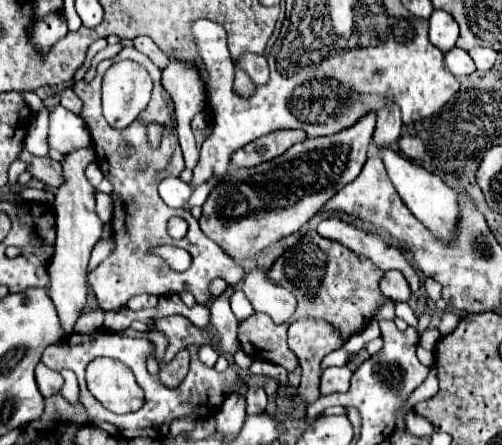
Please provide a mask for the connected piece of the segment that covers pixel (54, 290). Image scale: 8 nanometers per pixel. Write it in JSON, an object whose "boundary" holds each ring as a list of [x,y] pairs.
{"boundary":[[[75,149],[63,155],[63,161],[61,161],[63,183],[59,185],[59,191],[53,203],[53,213],[57,215],[57,241],[55,241],[53,263],[49,267],[49,277],[51,277],[49,295],[59,311],[59,319],[65,333],[73,331],[73,325],[85,307],[85,301],[87,301],[85,269],[89,263],[91,249],[95,247],[103,231],[103,223],[95,213],[95,201],[93,201],[95,187],[85,177],[85,169],[91,161],[93,161],[93,153],[89,149]]]}

